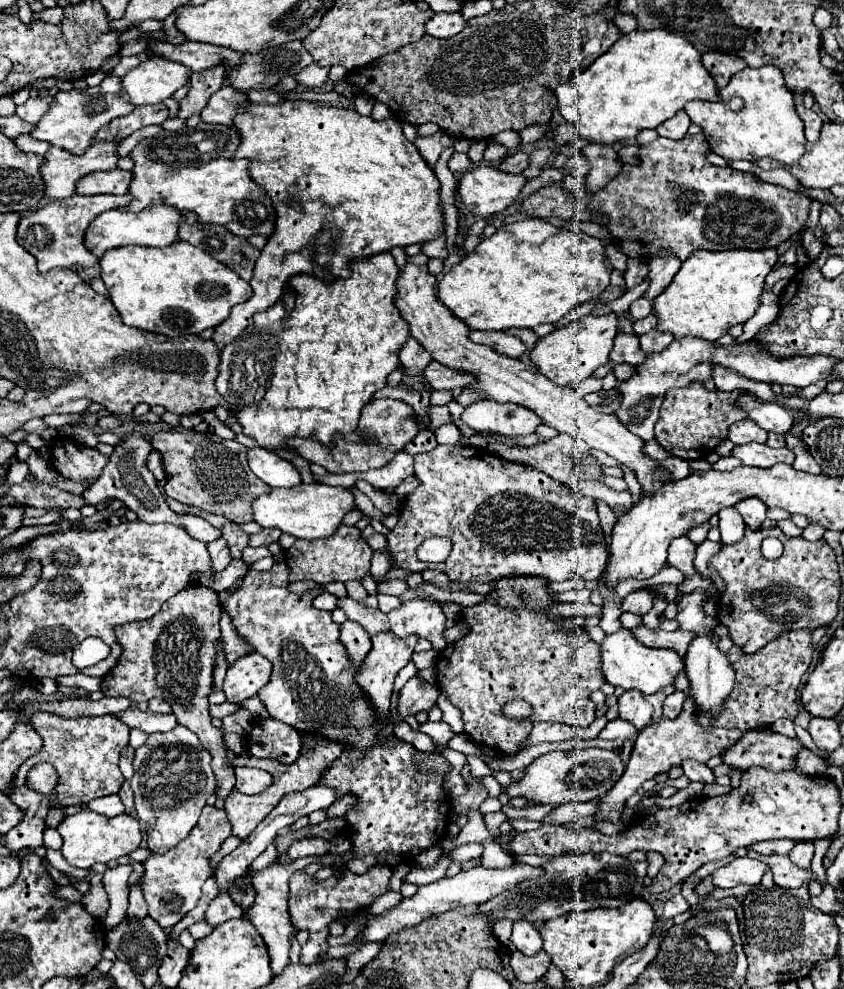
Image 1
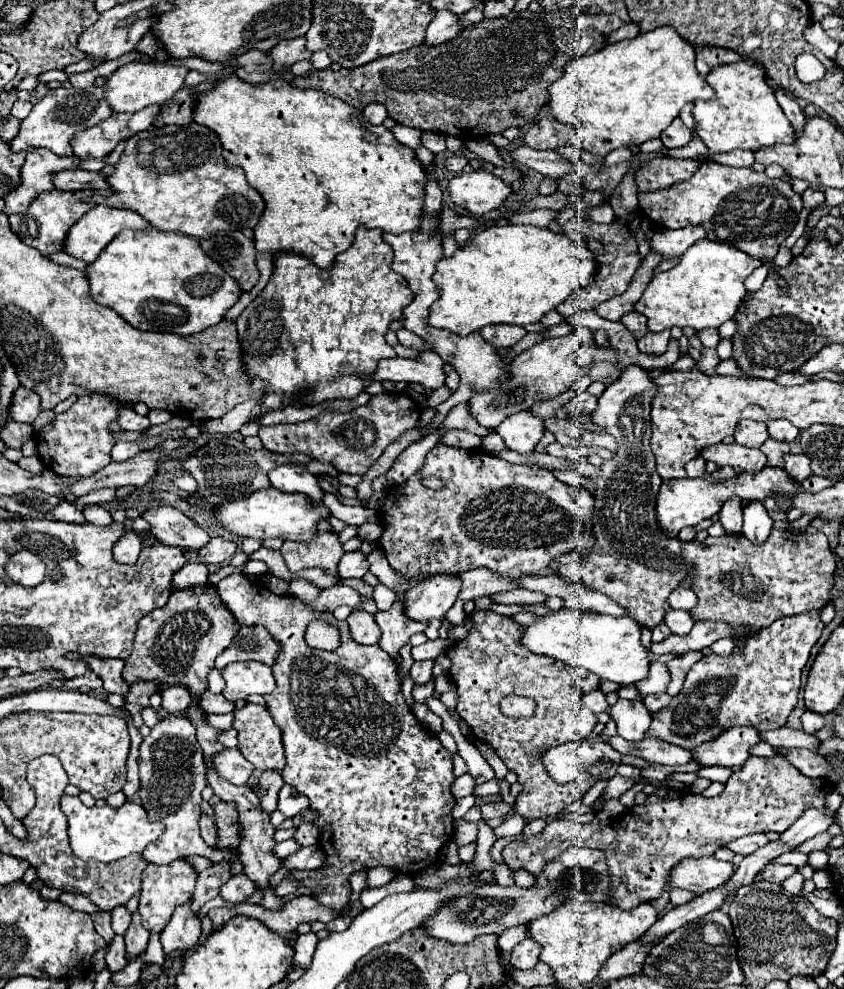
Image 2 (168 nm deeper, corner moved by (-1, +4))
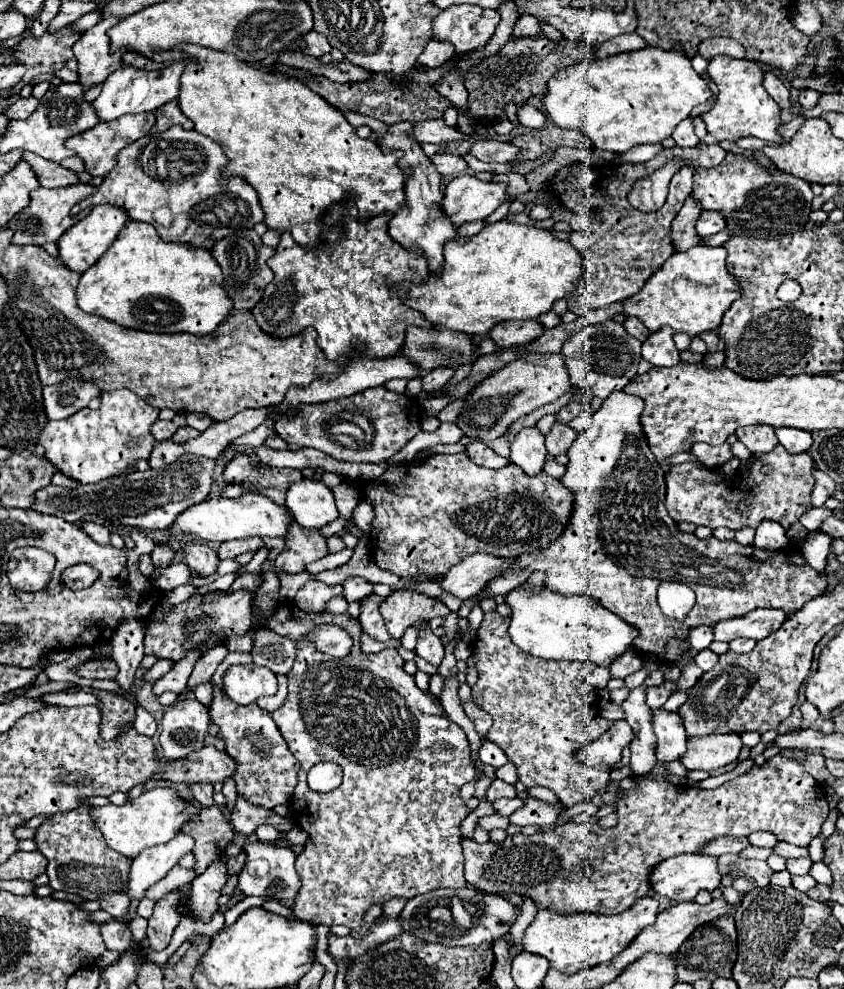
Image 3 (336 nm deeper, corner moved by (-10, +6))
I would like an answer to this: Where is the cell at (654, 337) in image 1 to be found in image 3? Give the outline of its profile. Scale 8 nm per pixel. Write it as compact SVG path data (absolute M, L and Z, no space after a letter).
M666 326L652 332L642 344L642 358L654 366L676 366L680 362L680 352L674 346L672 334L672 328Z

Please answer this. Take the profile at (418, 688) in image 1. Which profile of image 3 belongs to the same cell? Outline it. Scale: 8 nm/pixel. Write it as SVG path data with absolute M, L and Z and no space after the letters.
M416 620L412 624L412 628L418 630L418 646L414 648L414 652L418 656L422 656L426 662L440 666L442 658L444 658L444 646L440 636L434 634L434 630L428 626L426 620Z

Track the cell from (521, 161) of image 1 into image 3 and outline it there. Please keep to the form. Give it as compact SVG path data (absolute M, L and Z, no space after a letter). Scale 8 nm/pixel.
M518 172L496 174L492 180L506 184L506 194L508 194L506 198L508 198L508 200L512 200L514 196L520 196L520 194L528 192L528 182L526 182L526 178L524 178L522 174L518 174Z

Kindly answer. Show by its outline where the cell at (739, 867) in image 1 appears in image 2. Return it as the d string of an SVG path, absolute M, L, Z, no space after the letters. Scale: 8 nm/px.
M705 856L697 860L689 858L673 868L673 878L669 878L669 886L701 894L727 882L733 876L733 870L733 862L721 862L715 856Z

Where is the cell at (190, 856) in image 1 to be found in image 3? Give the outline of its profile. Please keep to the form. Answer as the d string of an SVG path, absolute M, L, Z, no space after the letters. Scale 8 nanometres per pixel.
M176 890L168 892L164 898L156 902L154 914L148 920L148 936L146 936L146 942L152 950L164 950L170 944L174 928L180 922L178 902L180 902L180 892Z

